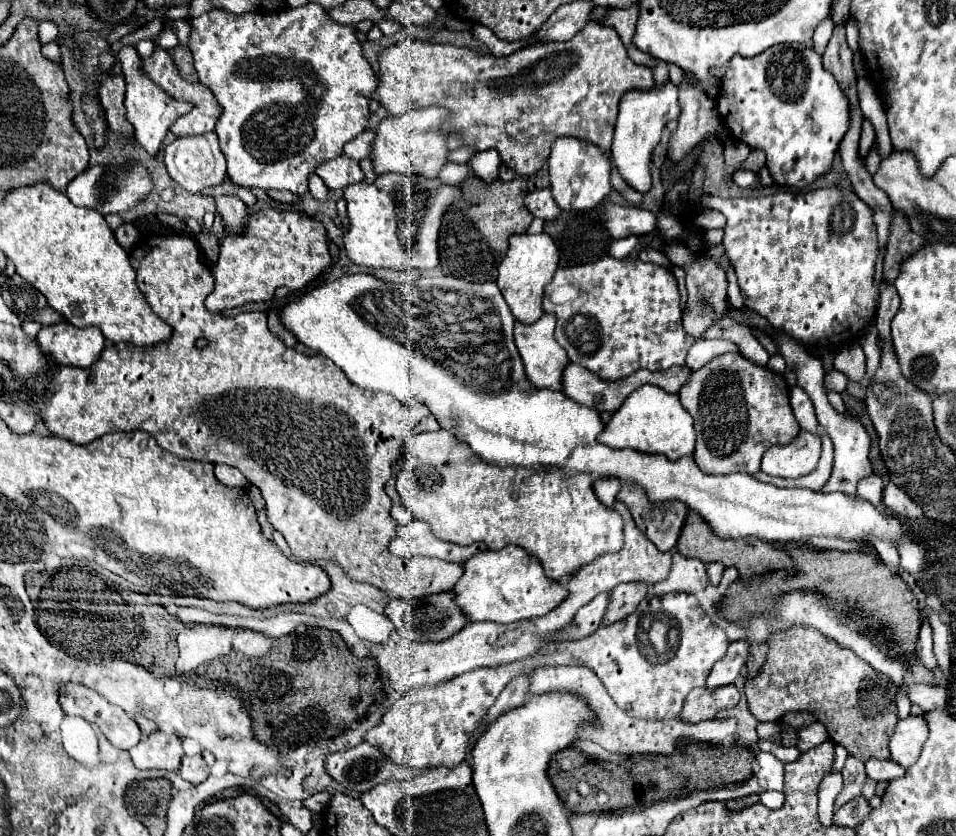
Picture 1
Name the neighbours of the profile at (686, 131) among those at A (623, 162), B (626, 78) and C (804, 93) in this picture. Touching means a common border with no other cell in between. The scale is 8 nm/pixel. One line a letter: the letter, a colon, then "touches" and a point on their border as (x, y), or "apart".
A: touches (677, 102)
B: apart
C: touches (718, 112)

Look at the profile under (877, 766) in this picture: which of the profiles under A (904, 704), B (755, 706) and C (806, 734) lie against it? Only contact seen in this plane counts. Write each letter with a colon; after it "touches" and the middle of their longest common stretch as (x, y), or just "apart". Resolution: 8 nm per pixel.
A: apart
B: touches (876, 758)
C: apart

